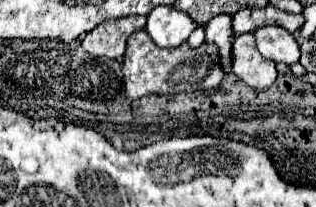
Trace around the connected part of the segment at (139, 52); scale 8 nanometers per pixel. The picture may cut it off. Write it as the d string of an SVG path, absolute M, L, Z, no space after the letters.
M144 29L132 33L128 39L128 49L124 53L124 63L122 63L122 75L124 75L124 89L128 99L140 99L150 93L170 95L184 91L214 89L222 81L218 51L214 45L202 43L200 47L192 49L188 43L184 43L174 49L160 49L154 45L154 41Z

